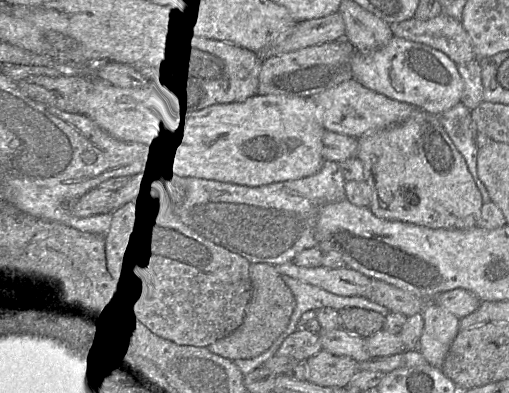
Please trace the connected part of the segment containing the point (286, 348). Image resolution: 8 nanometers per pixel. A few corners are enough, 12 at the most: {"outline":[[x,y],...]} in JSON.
{"outline":[[297,329],[275,355],[306,362],[321,350],[319,333]]}

